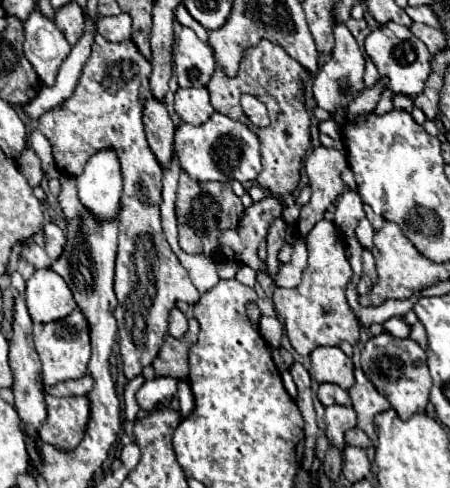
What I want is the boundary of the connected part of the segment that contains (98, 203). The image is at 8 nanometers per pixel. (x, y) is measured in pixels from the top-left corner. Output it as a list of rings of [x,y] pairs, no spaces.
[[[100,151],[92,155],[84,173],[76,177],[78,199],[94,215],[96,221],[112,221],[120,207],[122,173],[116,151]]]

